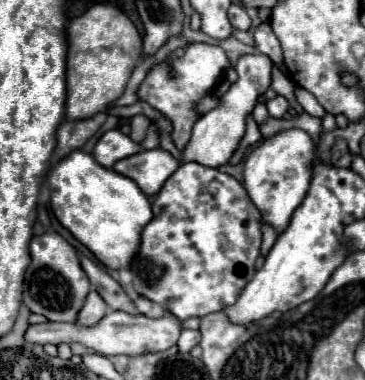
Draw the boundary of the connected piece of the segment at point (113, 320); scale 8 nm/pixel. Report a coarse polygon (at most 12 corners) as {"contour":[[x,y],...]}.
{"contour":[[110,312],[92,328],[36,324],[24,340],[104,356],[164,352],[180,320]]}

